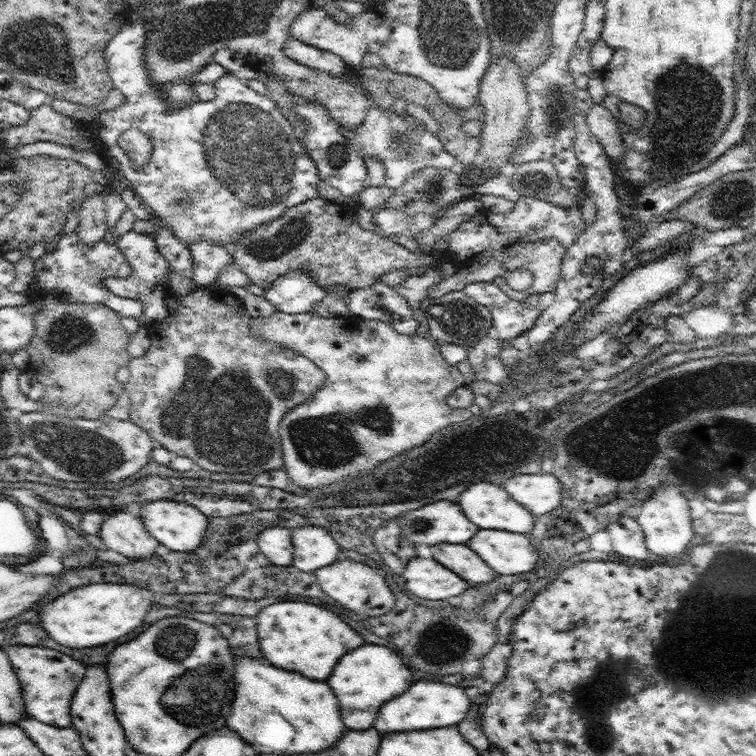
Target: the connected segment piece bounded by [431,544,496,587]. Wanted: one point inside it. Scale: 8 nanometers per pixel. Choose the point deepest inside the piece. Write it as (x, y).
(459, 558)

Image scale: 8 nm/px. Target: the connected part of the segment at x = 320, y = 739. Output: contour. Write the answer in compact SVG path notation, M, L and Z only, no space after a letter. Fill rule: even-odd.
M236 656L236 700L232 706L232 714L228 718L228 728L236 731L258 753L264 754L304 754L305 752L320 752L334 748L341 735L349 731L344 722L340 722L338 700L324 682L308 680L296 672L286 672L276 666L266 666L260 660L252 660L246 656Z

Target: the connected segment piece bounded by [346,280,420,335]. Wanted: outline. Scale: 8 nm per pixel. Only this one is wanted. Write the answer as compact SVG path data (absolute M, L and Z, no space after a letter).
M380 280L374 282L374 284L368 288L351 289L346 299L351 316L385 322L386 324L392 325L392 328L396 329L396 332L405 335L414 335L420 323L414 320L415 315L412 311L412 307L408 305L408 301L393 289L393 287L386 286Z

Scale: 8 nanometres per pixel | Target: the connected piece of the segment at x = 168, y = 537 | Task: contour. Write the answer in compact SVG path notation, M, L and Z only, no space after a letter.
M156 500L139 506L136 512L143 520L146 530L158 540L160 545L165 545L169 550L177 552L196 551L202 545L202 539L207 533L209 517L190 504L172 502L172 500Z

